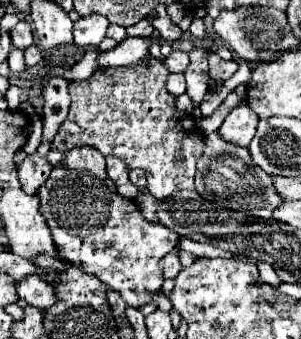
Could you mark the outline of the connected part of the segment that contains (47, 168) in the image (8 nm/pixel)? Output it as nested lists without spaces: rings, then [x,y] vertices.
[[[29,155],[25,157],[25,161],[17,167],[19,171],[19,181],[21,181],[21,189],[29,195],[37,195],[39,185],[43,185],[51,173],[51,165],[47,163],[45,157]]]

